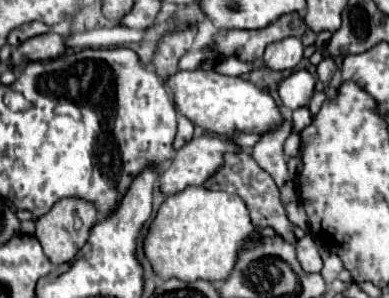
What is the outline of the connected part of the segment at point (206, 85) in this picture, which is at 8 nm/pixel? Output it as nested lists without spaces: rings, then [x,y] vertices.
[[[196,69],[178,71],[166,79],[172,89],[174,107],[180,115],[190,119],[194,127],[218,135],[238,135],[238,133],[266,133],[284,121],[282,109],[276,107],[274,99],[260,87],[240,77],[226,77],[216,71]]]

